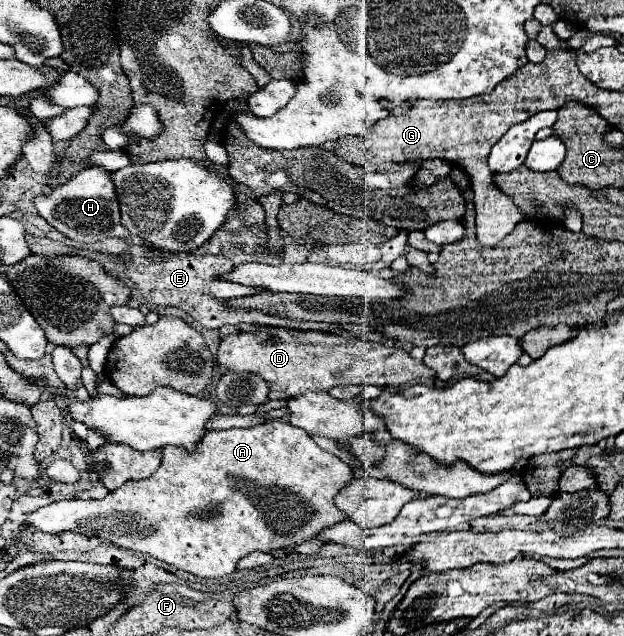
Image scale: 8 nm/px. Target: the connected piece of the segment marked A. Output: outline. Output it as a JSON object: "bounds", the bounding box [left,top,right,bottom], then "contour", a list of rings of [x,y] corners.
{"bounds":[26,419,352,579],"contour":[[[272,419],[246,429],[206,431],[192,453],[168,445],[164,447],[160,467],[150,477],[126,483],[104,499],[72,499],[40,507],[28,515],[26,527],[46,533],[74,531],[96,535],[124,549],[148,553],[196,577],[212,579],[232,573],[238,561],[252,551],[270,553],[272,549],[298,545],[322,529],[344,521],[344,513],[334,507],[332,497],[352,479],[352,469],[336,455],[320,449],[304,429]]]}

